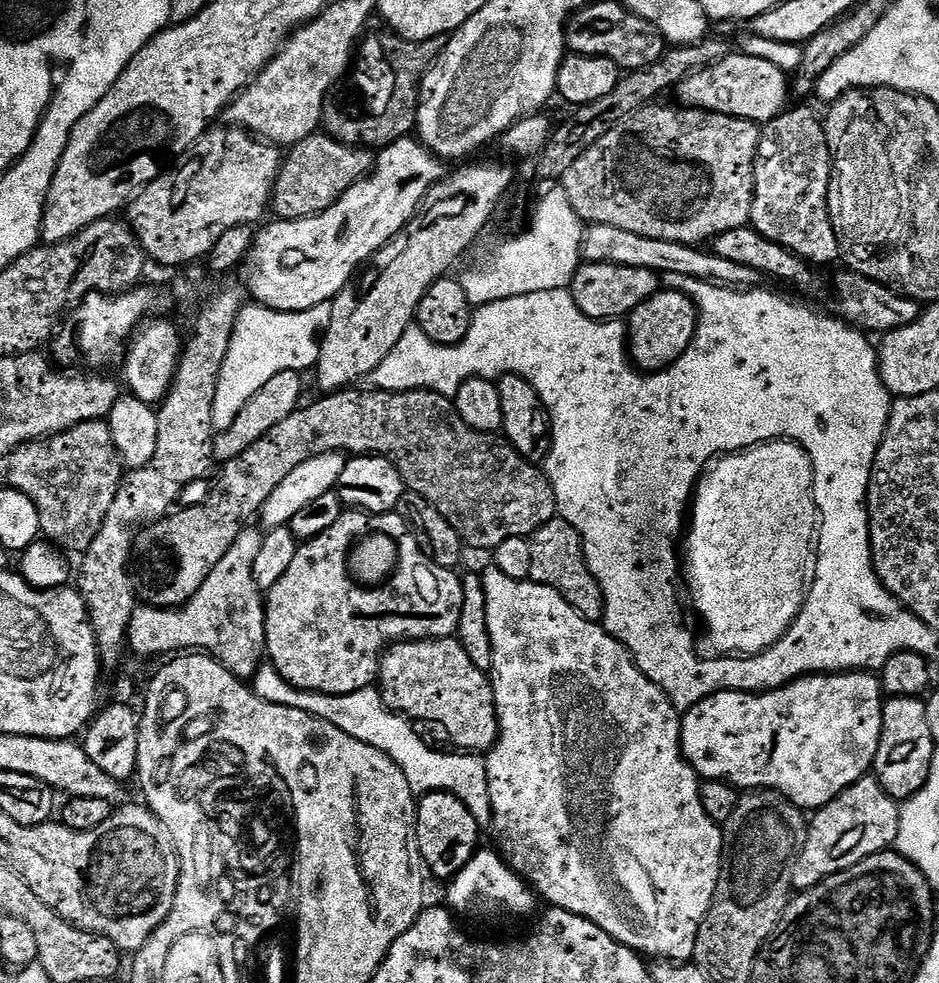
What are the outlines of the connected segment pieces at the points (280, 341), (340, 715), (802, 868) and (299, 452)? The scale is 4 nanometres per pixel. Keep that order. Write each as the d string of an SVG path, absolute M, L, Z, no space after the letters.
M259 302L249 303L241 308L230 348L226 350L226 360L222 362L218 390L214 394L213 425L217 429L228 428L234 422L234 418L238 418L242 406L246 406L246 402L250 402L250 398L254 398L254 394L258 394L258 390L262 390L262 386L270 382L270 378L290 372L304 374L307 373L307 368L308 371L315 369L316 360L320 356L318 333L327 325L331 313L331 303L319 304L305 312L279 312L273 308L266 308Z
M269 667L267 671L268 692L266 691L266 698L270 702L274 702L274 706L290 706L294 710L302 710L306 714L322 718L326 722L330 722L330 726L338 726L338 730L346 730L346 734L350 734L350 738L358 738L358 742L366 742L366 746L374 746L374 750L382 750L382 754L389 756L400 767L402 774L406 774L406 782L410 782L410 790L412 792L417 794L449 792L450 794L454 794L468 807L470 814L474 814L474 818L481 826L491 825L490 786L486 778L484 760L479 755L461 754L456 750L451 750L452 752L439 752L438 749L431 748L412 729L415 728L413 721L401 716L398 712L391 712L386 707L383 698L380 696L379 687L373 686L363 688L362 690L354 690L354 694L331 696L330 694L322 694L321 692L303 692L294 686L290 686L290 682L286 682L286 678L282 678L282 674L278 674L276 668Z
M865 778L851 784L811 817L804 848L792 867L793 889L813 888L828 876L891 849L898 838L899 821L900 804L893 800L879 780Z
M415 388L409 392L352 391L356 390L341 390L321 395L319 397L321 400L316 400L313 404L305 403L297 408L294 414L290 414L290 418L282 418L282 422L278 422L278 426L274 426L266 435L258 438L258 442L254 442L254 446L250 446L245 452L238 454L238 458L228 460L221 467L225 468L221 470L220 477L217 478L216 485L212 488L212 493L201 504L192 504L189 508L182 509L181 512L176 510L165 516L164 518L168 521L168 524L241 524L243 528L249 527L251 516L253 519L259 513L260 508L270 497L270 494L274 492L274 488L284 478L293 473L302 462L307 462L310 458L330 454L331 452L341 452L352 456L387 456L389 462L396 467L398 474L404 479L405 489L409 492L422 494L422 498L426 498L426 502L430 502L430 506L434 506L434 510L438 510L438 514L442 514L442 518L446 518L446 522L450 522L450 526L454 526L454 530L467 547L469 544L472 548L494 550L499 544L506 542L506 538L514 538L515 536L531 537L532 533L537 532L546 522L557 519L556 499L552 493L552 484L548 481L547 475L531 460L522 458L522 454L518 454L518 450L514 450L514 446L510 441L504 439L503 435L495 432L479 432L470 426L466 426L466 422L462 422L462 418L456 413L455 403L449 397L437 392L431 392L425 388Z

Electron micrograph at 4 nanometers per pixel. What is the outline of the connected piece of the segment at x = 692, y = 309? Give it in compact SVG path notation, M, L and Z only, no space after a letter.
M683 290L655 292L626 318L629 357L645 374L663 372L690 346L696 329L696 307Z

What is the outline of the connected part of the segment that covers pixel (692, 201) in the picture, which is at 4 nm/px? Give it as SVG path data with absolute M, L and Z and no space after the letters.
M653 102L645 108L638 109L634 114L622 118L570 170L566 170L562 181L562 187L566 190L566 198L570 198L570 206L584 221L585 225L601 224L602 226L618 226L618 230L630 230L630 234L642 234L642 238L658 238L662 242L678 242L679 244L691 244L693 246L704 246L715 240L716 237L725 234L726 231L737 230L745 226L752 219L752 199L754 198L754 186L756 185L756 155L760 145L761 125L752 120L734 118L717 112L707 112L701 108L685 108L672 104L660 104L664 102Z

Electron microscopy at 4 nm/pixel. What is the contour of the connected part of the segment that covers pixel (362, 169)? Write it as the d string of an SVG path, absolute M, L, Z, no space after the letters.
M313 134L291 145L283 157L276 184L272 187L271 211L282 220L301 220L325 212L350 186L369 175L374 168L374 156L367 148L353 148L333 140L327 134Z

